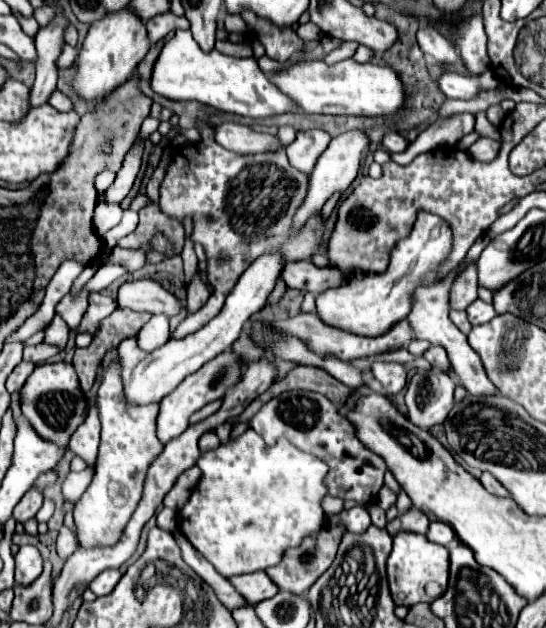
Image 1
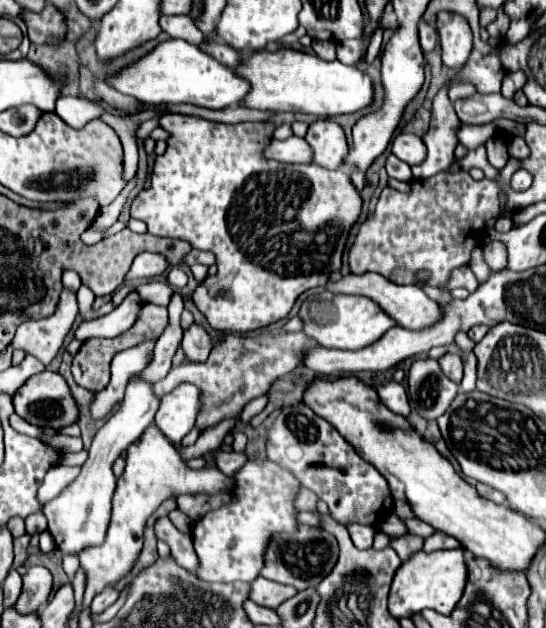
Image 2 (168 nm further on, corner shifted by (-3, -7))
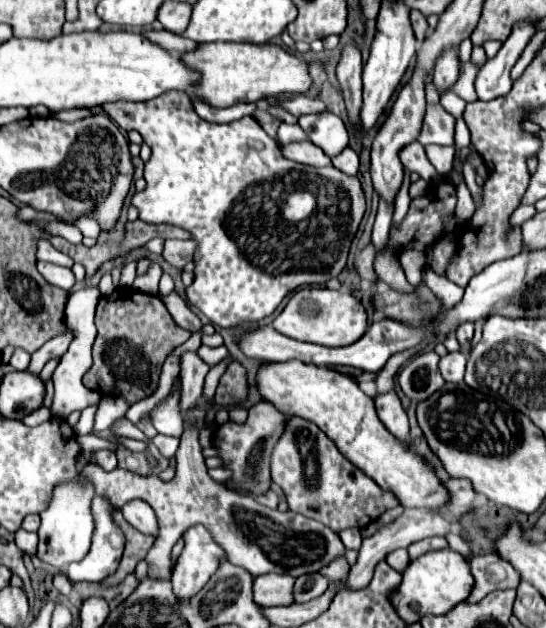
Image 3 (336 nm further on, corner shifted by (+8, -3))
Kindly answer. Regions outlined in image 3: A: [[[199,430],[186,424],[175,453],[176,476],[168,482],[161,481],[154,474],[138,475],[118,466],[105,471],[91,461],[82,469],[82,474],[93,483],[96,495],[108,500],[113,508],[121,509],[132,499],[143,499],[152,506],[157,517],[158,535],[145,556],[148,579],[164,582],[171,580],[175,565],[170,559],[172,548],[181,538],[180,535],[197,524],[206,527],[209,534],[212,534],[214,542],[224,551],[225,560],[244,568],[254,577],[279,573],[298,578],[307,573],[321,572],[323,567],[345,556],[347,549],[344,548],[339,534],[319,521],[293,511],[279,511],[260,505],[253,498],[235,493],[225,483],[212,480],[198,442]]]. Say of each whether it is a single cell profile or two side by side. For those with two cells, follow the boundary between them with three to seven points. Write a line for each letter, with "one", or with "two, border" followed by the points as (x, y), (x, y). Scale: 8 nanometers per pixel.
A: one

